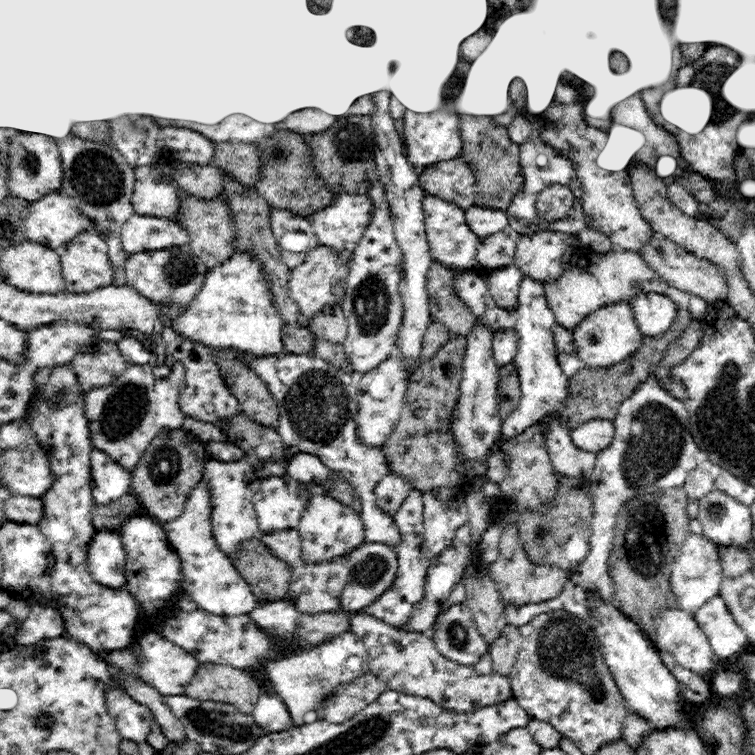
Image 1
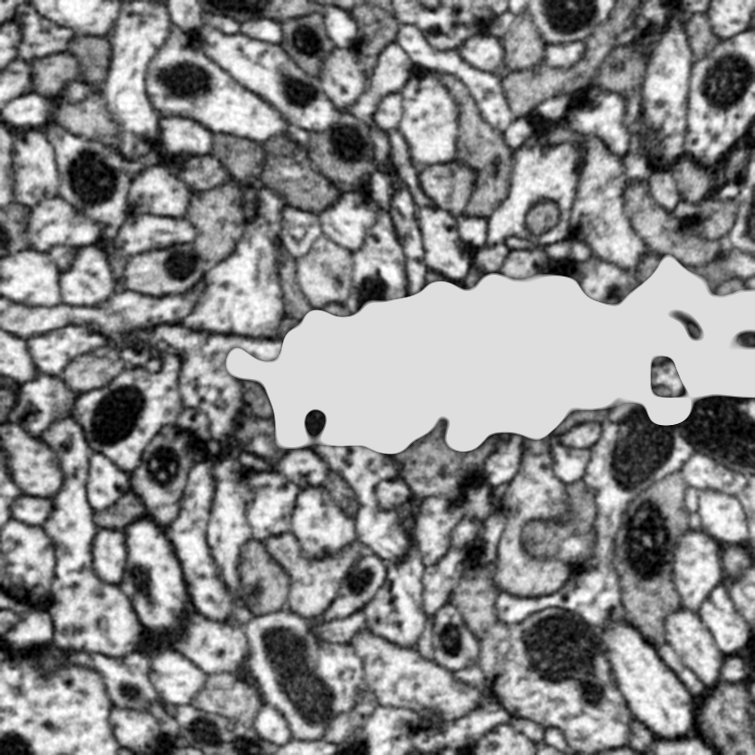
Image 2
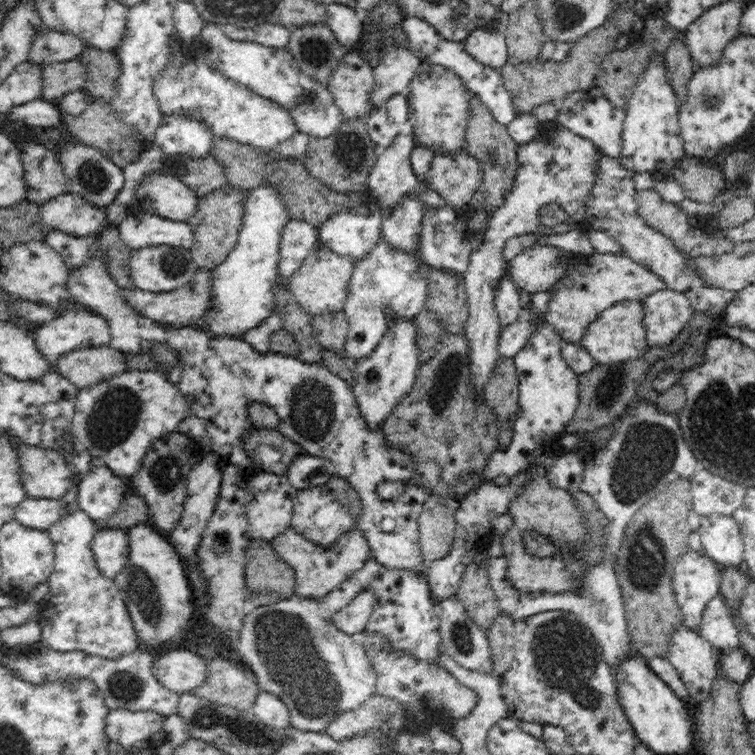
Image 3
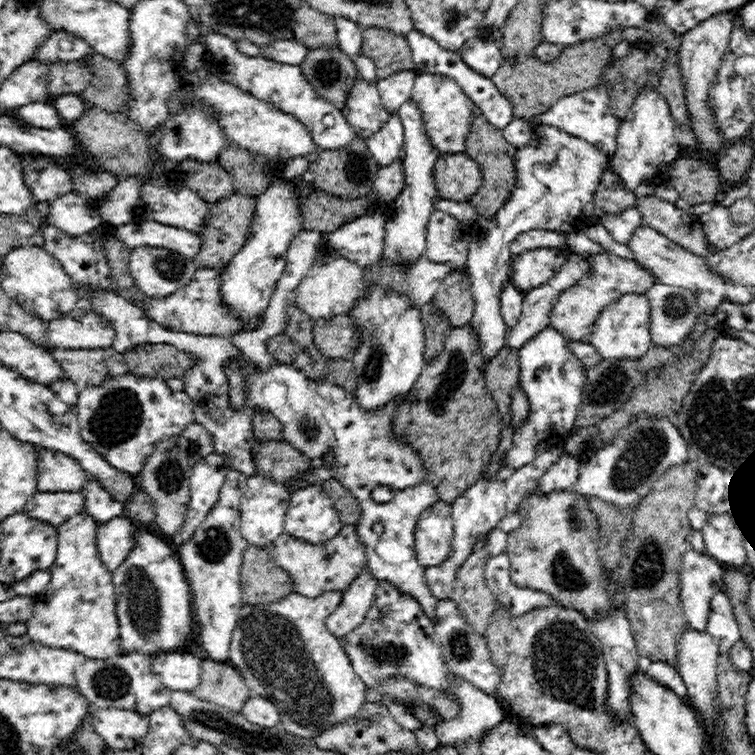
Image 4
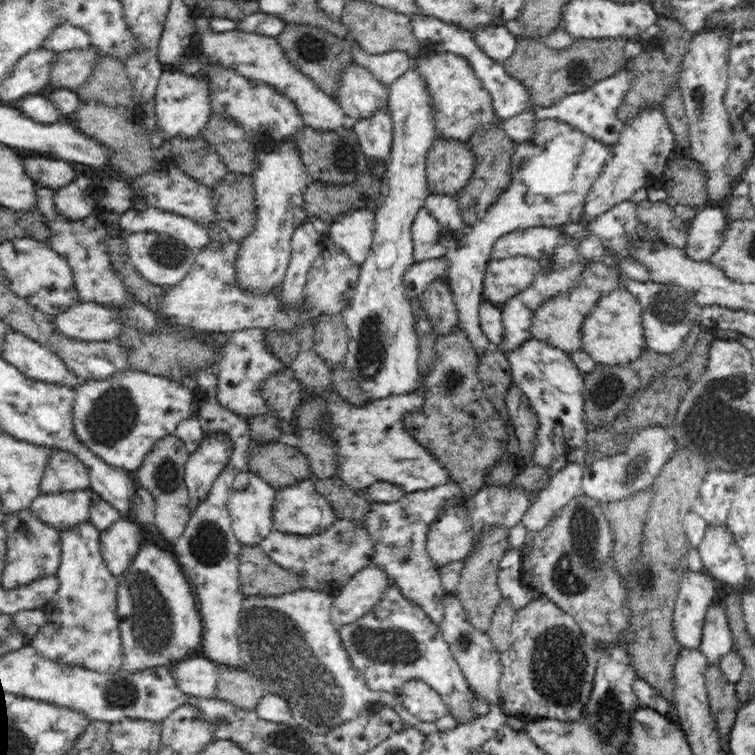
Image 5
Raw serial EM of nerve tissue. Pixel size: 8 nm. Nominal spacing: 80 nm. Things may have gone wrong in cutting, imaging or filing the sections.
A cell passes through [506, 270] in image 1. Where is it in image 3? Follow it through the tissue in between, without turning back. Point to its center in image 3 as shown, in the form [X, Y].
[508, 304]

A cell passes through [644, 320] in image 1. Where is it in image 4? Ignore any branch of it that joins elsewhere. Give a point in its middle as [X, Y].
[675, 311]

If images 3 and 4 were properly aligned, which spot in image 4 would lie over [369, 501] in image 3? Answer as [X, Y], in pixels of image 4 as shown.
[366, 507]

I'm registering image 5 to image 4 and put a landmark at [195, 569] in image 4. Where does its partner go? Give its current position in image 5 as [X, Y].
[196, 569]

